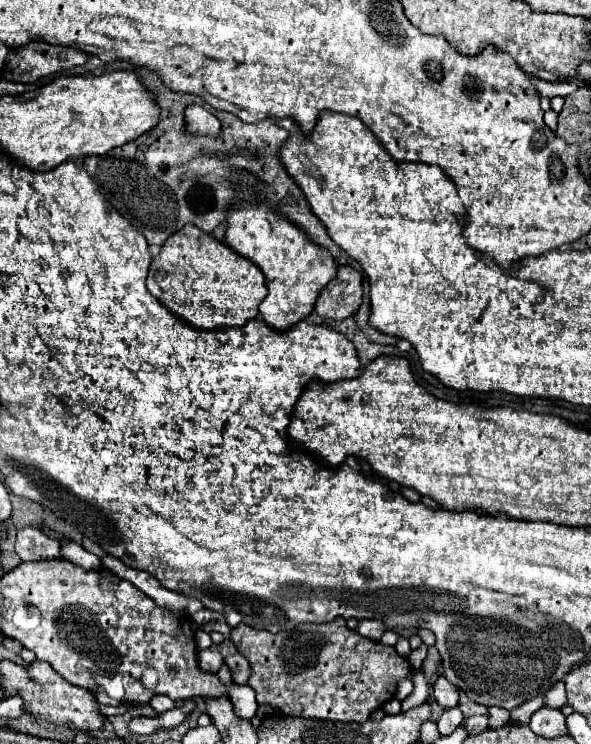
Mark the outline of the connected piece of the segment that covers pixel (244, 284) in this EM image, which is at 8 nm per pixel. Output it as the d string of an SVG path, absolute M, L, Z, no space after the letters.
M186 224L182 230L174 232L164 242L164 246L160 248L160 254L152 258L146 286L150 294L156 300L160 300L170 312L174 312L176 316L184 318L184 322L198 326L202 330L214 330L214 328L226 328L226 326L240 328L248 320L258 316L258 306L266 298L266 282L264 282L262 270L254 262L230 250L230 246L216 240L212 234L200 230L194 224Z

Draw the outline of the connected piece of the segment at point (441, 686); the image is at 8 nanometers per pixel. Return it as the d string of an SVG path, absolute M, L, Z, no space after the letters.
M438 676L438 680L432 684L432 698L442 708L452 708L458 704L458 690L444 676Z

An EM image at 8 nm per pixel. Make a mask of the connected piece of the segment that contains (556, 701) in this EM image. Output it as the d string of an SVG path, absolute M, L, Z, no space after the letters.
M558 682L552 690L548 690L544 694L544 706L546 708L556 708L560 710L562 706L566 706L568 700L566 700L566 690L564 690L564 682Z

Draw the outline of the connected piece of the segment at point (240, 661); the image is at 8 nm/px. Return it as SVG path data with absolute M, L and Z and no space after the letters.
M242 654L226 656L224 662L228 664L228 668L232 672L232 680L236 684L246 684L248 682L248 678L250 678L250 664L248 664L248 660Z

